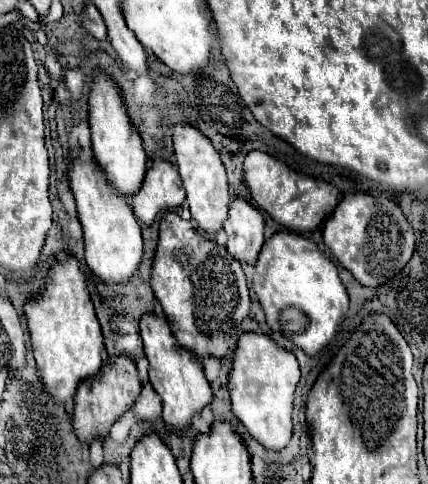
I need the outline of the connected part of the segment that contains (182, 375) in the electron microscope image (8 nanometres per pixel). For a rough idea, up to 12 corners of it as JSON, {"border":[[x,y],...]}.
{"border":[[144,314],[140,334],[164,422],[184,432],[212,402],[200,362],[164,318]]}

